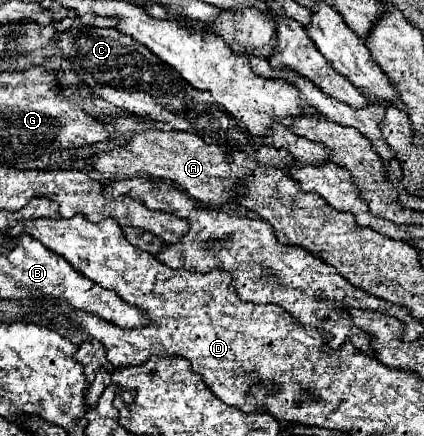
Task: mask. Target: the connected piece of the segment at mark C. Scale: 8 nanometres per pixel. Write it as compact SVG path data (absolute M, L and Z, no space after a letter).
M78 24L58 34L56 46L60 48L62 56L72 64L74 74L86 86L90 86L94 94L136 116L166 122L174 130L196 134L208 144L228 146L232 150L254 152L258 146L266 144L274 148L286 148L296 160L304 164L310 164L310 160L328 160L330 156L330 152L318 142L310 142L308 138L290 132L284 122L274 126L272 134L268 136L252 136L240 120L234 120L234 116L230 116L222 108L208 106L206 92L200 92L186 84L186 80L178 78L178 72L174 68L158 60L150 50L134 42L130 36L118 34L114 28L94 28Z

